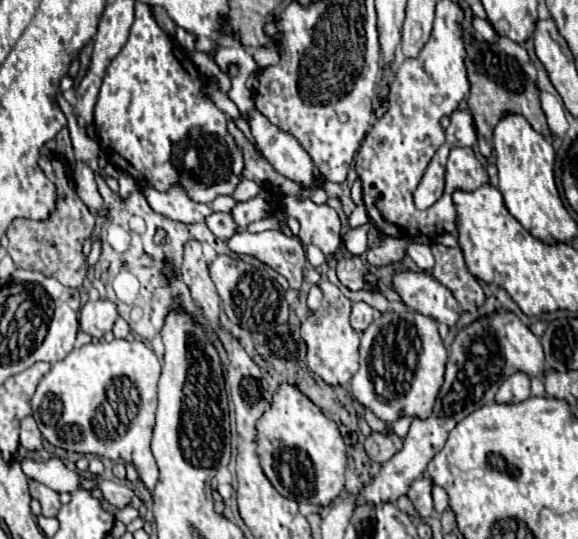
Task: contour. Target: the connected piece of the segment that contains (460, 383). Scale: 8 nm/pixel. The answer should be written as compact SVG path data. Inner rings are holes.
M496 312L494 316L476 320L466 330L458 332L450 348L444 386L440 388L432 416L426 420L418 420L418 418L412 420L410 432L404 438L404 448L390 462L382 464L376 478L362 488L354 504L356 506L386 504L386 502L396 502L400 496L404 496L410 484L424 474L434 454L442 450L448 436L446 430L450 430L454 424L458 424L474 410L492 404L494 394L498 392L504 378L510 378L516 372L524 372L528 378L544 378L546 366L544 366L544 352L540 340L514 314Z

